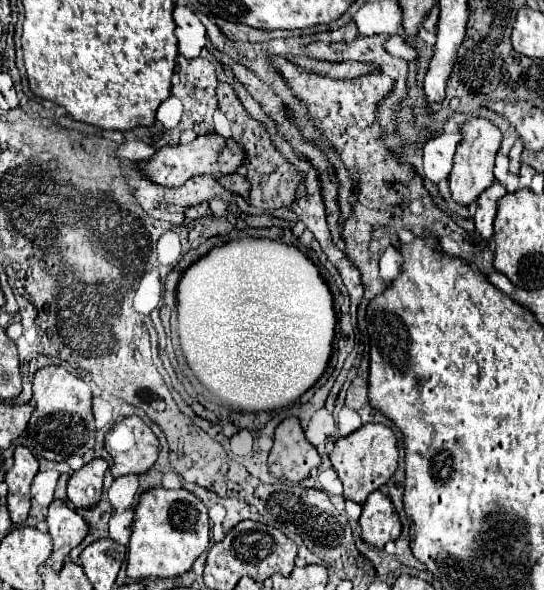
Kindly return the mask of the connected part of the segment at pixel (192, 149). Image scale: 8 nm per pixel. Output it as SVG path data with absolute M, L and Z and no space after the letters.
M205 134L205 136L197 136L191 144L163 146L151 158L137 162L137 168L153 184L167 186L167 188L179 188L195 174L225 176L225 174L233 174L237 166L241 164L243 164L243 148L235 140L223 138L219 134Z

